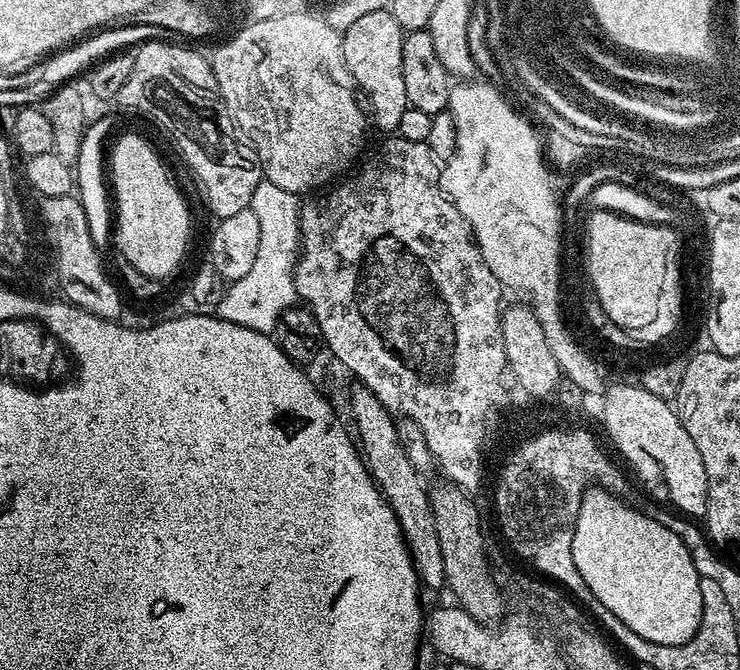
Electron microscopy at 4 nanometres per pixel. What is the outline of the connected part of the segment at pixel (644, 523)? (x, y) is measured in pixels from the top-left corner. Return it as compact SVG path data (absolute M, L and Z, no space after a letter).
M592 486L587 489L581 500L581 508L578 510L575 528L572 532L572 550L574 564L578 568L578 573L585 579L586 586L592 591L593 601L599 607L610 610L610 614L617 616L626 626L630 626L630 630L634 630L634 634L662 646L678 646L687 643L691 636L699 630L699 622L702 618L702 593L699 584L702 577L695 560L690 558L682 538L678 534L674 534L674 530L666 530L666 526L659 525L654 519L647 517L638 509L632 508L628 502L613 495L612 492L599 486Z

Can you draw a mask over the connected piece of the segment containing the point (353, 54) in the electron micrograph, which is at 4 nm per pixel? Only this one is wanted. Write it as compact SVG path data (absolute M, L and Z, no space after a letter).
M388 10L365 14L349 23L342 32L346 64L359 91L366 97L375 127L377 124L380 128L392 128L388 130L399 129L402 114L406 114L410 106L404 81L405 35L405 29L400 27L396 17Z

